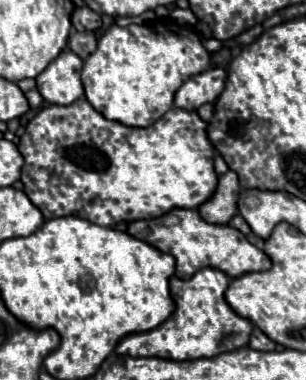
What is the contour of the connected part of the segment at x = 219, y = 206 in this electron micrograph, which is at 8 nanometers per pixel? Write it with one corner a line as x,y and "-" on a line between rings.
226,172
218,178
218,186
214,194
198,208
202,218
212,224
228,224
230,218
236,214
236,200
240,194
238,176
234,172

